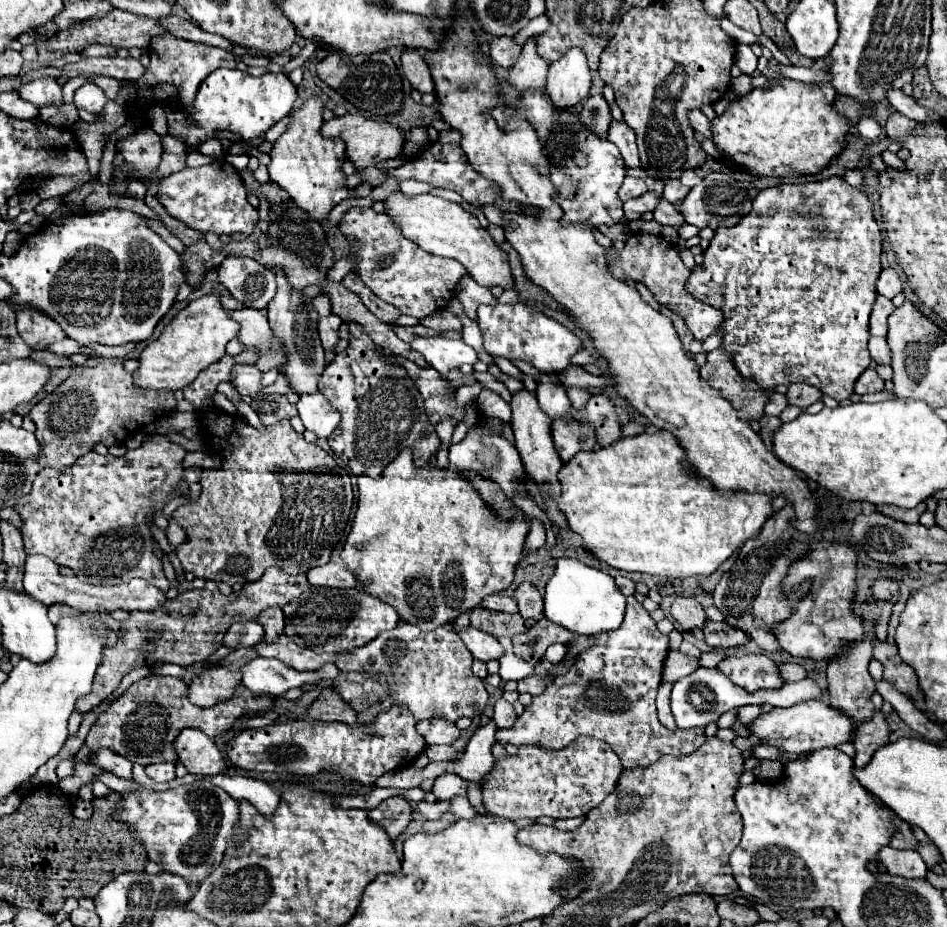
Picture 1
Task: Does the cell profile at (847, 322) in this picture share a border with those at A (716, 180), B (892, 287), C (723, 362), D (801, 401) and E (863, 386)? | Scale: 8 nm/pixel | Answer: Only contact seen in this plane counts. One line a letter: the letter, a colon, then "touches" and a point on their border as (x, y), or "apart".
A: touches (740, 219)
B: touches (877, 279)
C: touches (740, 372)
D: touches (808, 384)
E: touches (858, 378)

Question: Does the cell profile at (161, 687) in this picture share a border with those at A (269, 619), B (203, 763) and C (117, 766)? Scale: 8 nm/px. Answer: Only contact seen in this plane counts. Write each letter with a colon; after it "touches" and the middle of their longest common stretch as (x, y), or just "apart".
A: apart
B: touches (182, 730)
C: touches (115, 752)

